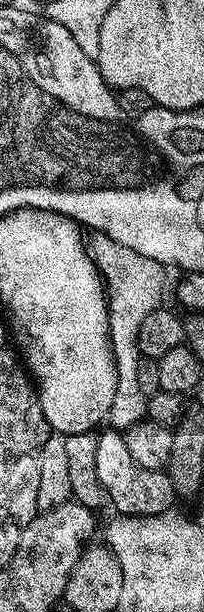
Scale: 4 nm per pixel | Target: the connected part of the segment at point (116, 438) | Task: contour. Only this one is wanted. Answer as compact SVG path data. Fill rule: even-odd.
M106 428L94 440L94 459L96 460L96 476L100 476L100 484L108 488L110 506L119 515L123 514L148 514L157 516L160 512L171 509L175 505L176 495L174 485L165 470L140 468L128 448L124 445L124 436L121 430Z

